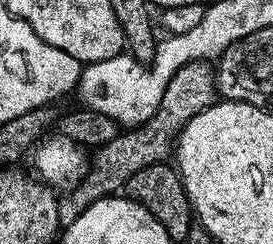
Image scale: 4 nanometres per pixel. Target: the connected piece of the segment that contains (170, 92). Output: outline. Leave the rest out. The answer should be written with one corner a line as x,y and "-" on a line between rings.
207,61
187,63
177,73
173,73
173,81
165,89
165,97
155,116
148,123
124,130
113,141
103,144
90,156
89,170
76,187
70,188
67,195
59,199
59,222
66,225
77,221
85,209
93,201
103,198
104,195
114,195
122,192
133,173
141,173
154,163
164,162
172,154
173,144
179,130
189,122
197,113
201,113
216,102
217,88
215,85
215,72
212,64

